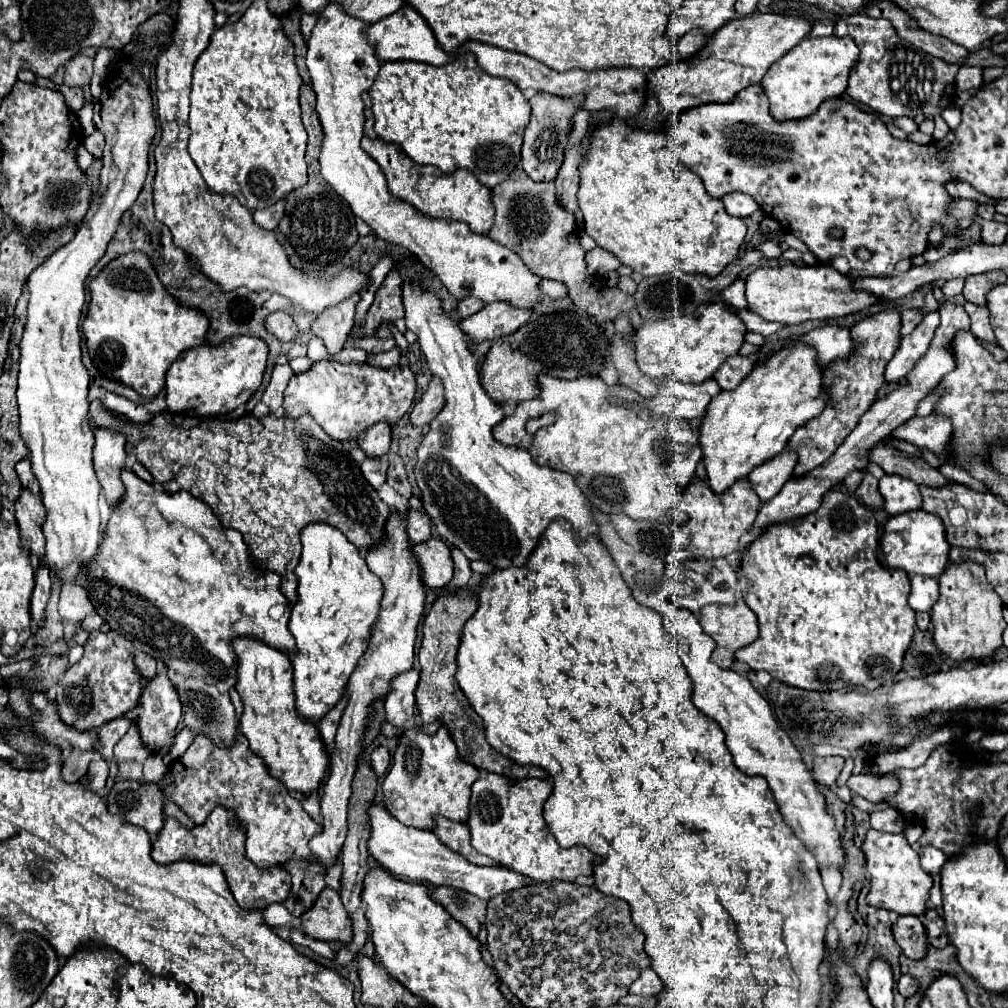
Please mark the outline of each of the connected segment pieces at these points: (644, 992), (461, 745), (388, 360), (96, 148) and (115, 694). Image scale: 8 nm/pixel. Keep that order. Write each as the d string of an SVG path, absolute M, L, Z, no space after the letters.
M645 968L641 972L641 976L631 984L631 994L641 994L641 996L657 996L663 988L663 982L661 978L651 970L651 968Z
M461 590L457 594L451 596L441 596L435 600L433 608L429 610L429 614L423 620L423 642L419 648L419 662L421 662L421 678L419 678L419 686L417 686L417 708L421 714L421 728L423 732L431 732L437 730L439 726L445 726L449 730L451 740L455 742L457 750L459 750L459 758L481 768L487 772L495 772L501 774L505 778L511 780L523 780L523 778L549 778L539 766L519 766L513 760L497 754L495 750L491 750L491 746L485 740L485 732L483 732L483 724L479 714L471 708L471 704L467 702L467 698L463 696L463 692L459 690L459 684L455 682L455 670L457 670L457 646L461 640L461 628L463 624L471 618L471 614L477 608L477 598L475 598L475 590Z
M395 346L389 352L379 352L379 354L371 352L365 362L371 364L371 366L377 366L377 368L391 368L391 366L395 366L399 362L399 358L401 358L401 350Z
M95 130L91 136L87 136L87 138L83 140L83 146L85 146L87 152L91 152L95 158L101 158L101 152L103 152L103 146L105 146L105 138L103 138L103 134L99 134L99 132Z
M91 632L83 648L83 658L67 668L55 698L59 720L79 732L101 728L101 724L127 714L137 706L143 690L143 684L139 682L141 674L133 664L135 648L129 640L123 640L117 632Z

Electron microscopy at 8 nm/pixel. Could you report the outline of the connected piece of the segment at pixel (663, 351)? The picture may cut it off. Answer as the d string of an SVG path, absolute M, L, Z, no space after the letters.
M725 302L699 306L699 316L665 318L643 324L637 330L637 366L649 378L675 376L681 382L701 384L729 358L735 356L745 342L745 324Z

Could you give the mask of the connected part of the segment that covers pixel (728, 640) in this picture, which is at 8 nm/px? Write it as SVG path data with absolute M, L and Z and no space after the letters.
M737 600L731 606L725 604L705 606L701 610L699 624L703 632L715 640L711 660L719 664L723 670L731 668L735 652L751 644L759 634L757 618L743 600Z

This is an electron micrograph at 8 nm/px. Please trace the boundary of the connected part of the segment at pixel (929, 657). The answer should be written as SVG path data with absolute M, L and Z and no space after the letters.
M917 630L909 650L905 652L901 674L909 678L935 674L941 670L941 662L943 662L943 654L933 642L933 632Z

